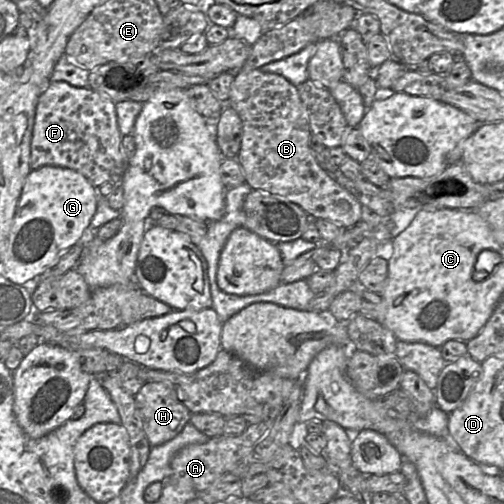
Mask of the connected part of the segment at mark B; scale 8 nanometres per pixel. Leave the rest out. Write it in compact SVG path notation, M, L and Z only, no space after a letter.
M260 69L238 70L234 73L226 105L235 109L242 120L241 147L236 159L245 174L245 182L252 189L297 204L311 219L330 220L343 228L353 227L361 220L362 204L324 171L313 154L309 145L311 136L309 118L299 97L298 87L279 74L262 72Z

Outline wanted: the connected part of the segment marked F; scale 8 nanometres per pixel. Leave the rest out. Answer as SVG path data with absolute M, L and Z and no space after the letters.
M65 81L50 82L40 95L35 113L31 139L30 166L37 169L45 165L70 168L82 173L95 187L106 182L120 183L127 167L115 102L89 87L75 87Z

